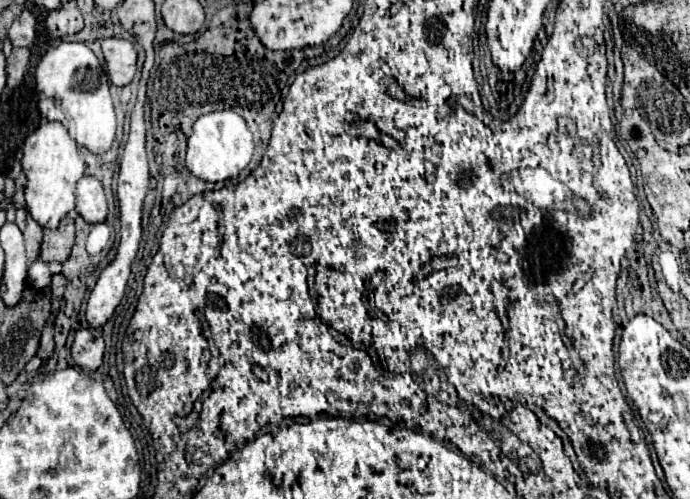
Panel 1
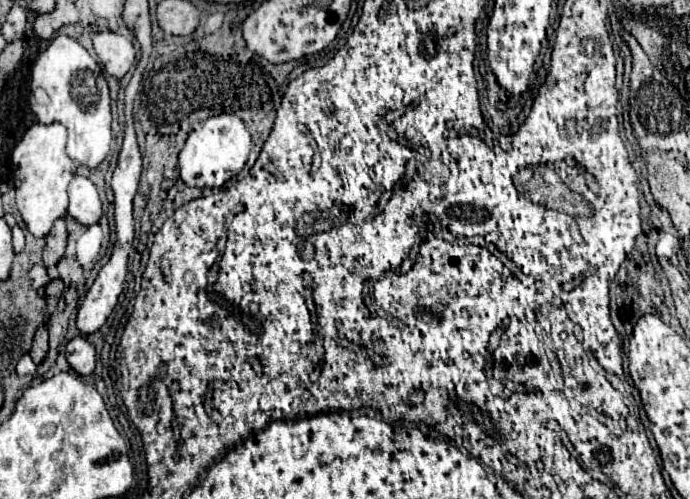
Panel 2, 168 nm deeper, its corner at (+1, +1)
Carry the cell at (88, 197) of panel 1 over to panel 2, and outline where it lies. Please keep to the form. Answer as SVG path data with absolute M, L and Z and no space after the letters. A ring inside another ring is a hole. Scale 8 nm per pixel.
M75 175L69 183L67 193L69 193L67 213L81 225L95 225L103 213L95 185L87 177Z

